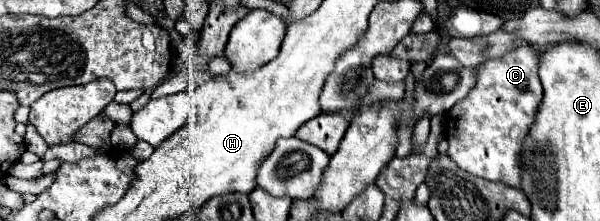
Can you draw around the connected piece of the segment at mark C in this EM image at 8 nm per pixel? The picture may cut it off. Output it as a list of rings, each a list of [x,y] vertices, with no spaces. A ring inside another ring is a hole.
[[[531,44],[519,46],[503,58],[487,60],[477,68],[475,86],[445,116],[449,156],[459,168],[485,180],[519,186],[521,140],[527,136],[527,128],[535,120],[535,110],[543,98],[537,68],[539,50]]]

